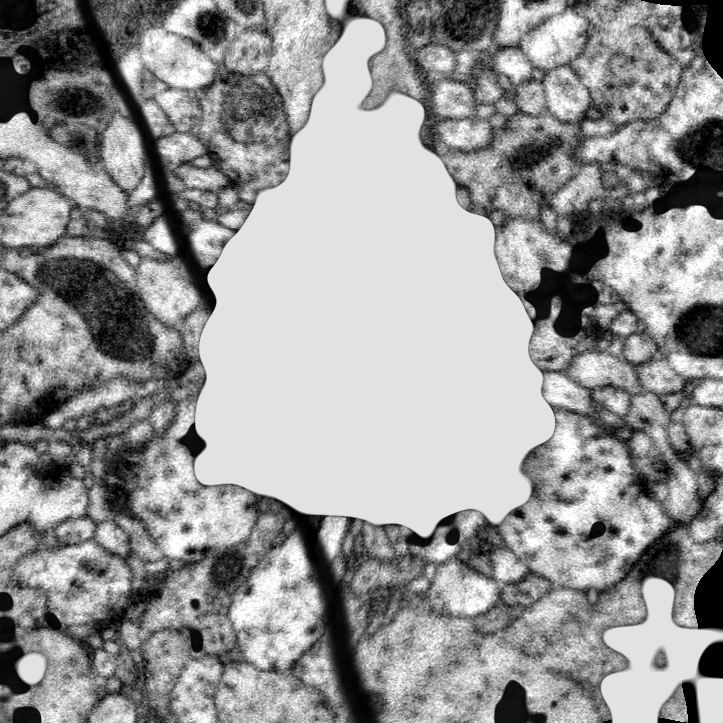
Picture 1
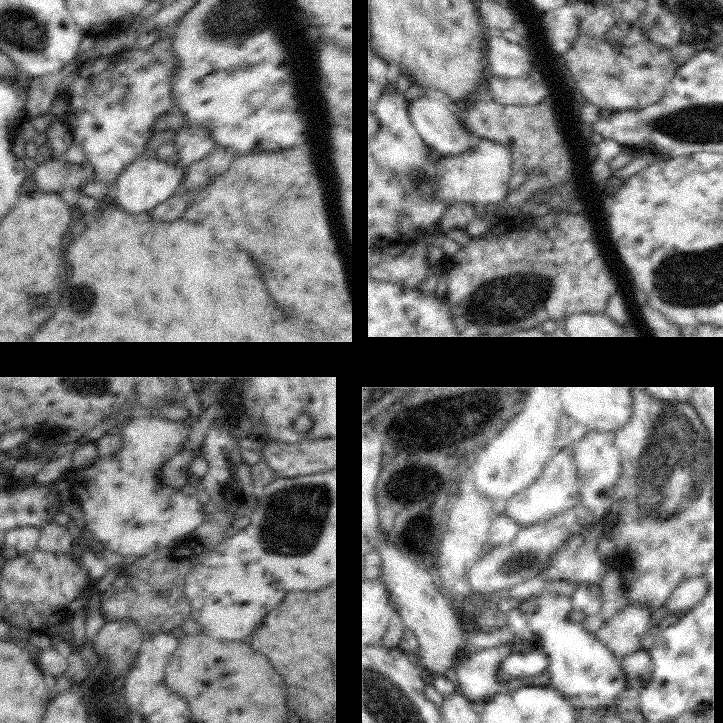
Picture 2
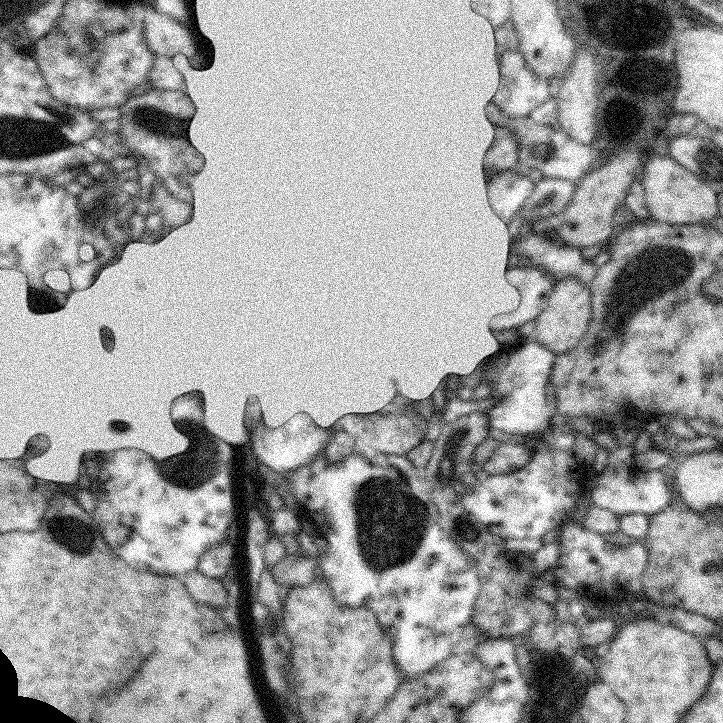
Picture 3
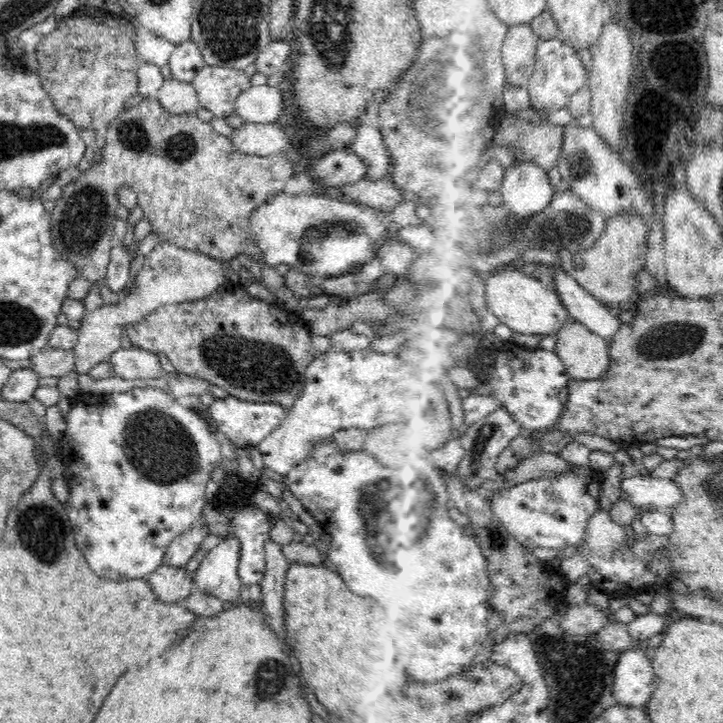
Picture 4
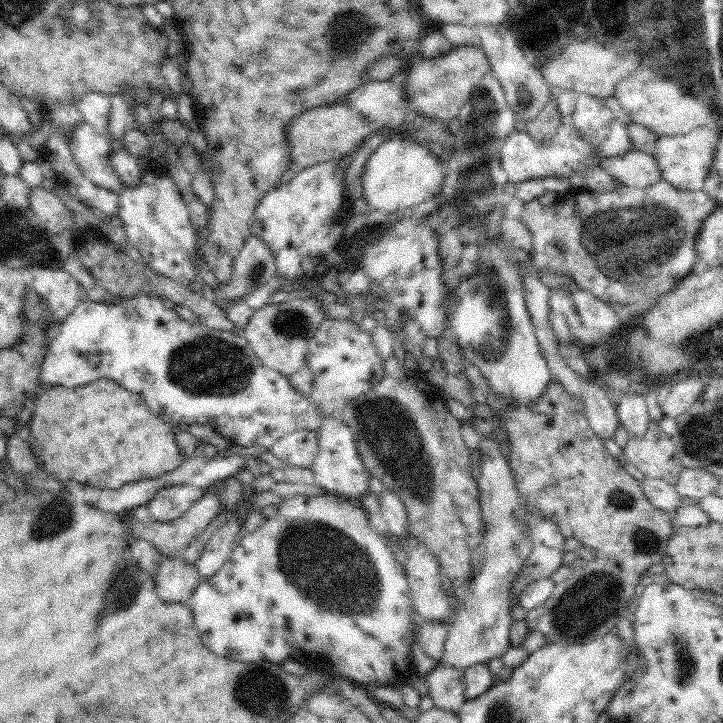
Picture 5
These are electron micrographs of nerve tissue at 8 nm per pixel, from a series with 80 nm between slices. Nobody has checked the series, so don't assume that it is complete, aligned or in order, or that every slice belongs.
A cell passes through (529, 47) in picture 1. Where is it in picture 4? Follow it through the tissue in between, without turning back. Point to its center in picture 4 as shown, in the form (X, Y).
(149, 47)

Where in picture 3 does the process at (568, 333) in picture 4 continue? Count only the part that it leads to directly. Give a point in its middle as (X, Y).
(566, 318)

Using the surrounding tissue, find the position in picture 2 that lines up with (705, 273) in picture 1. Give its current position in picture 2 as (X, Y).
(688, 223)

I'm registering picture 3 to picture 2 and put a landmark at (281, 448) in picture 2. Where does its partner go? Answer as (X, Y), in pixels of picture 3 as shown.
(405, 428)

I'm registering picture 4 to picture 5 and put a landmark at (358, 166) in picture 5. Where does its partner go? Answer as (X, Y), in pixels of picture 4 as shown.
(545, 334)

